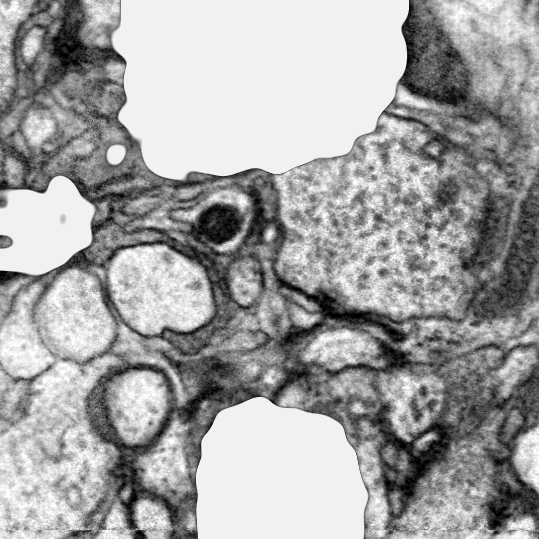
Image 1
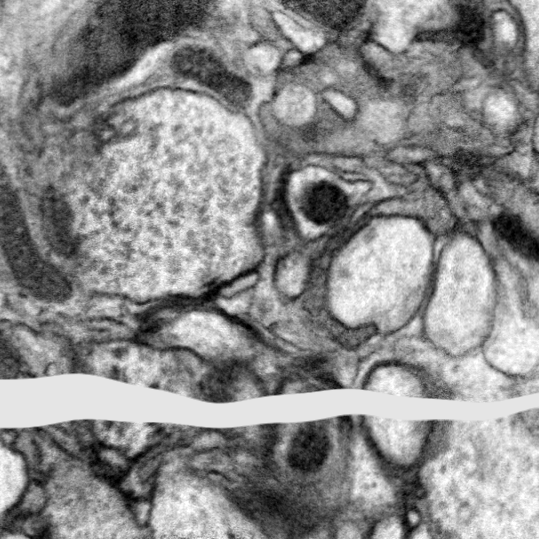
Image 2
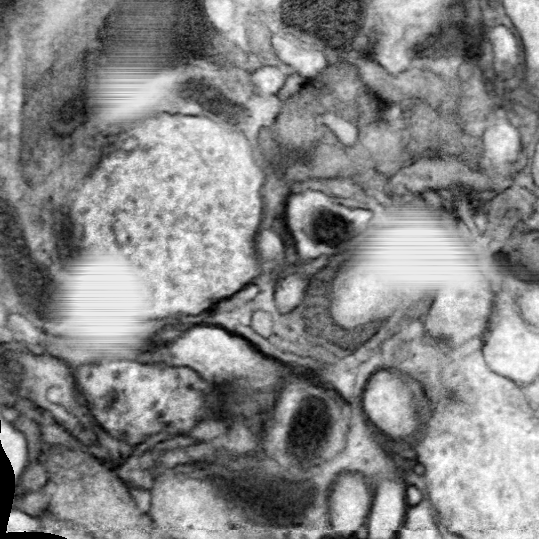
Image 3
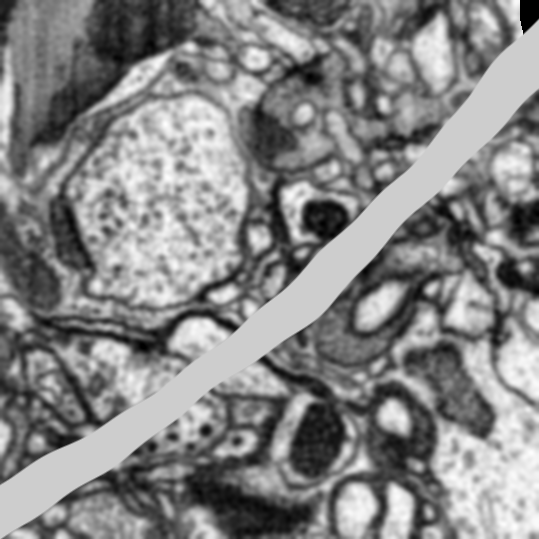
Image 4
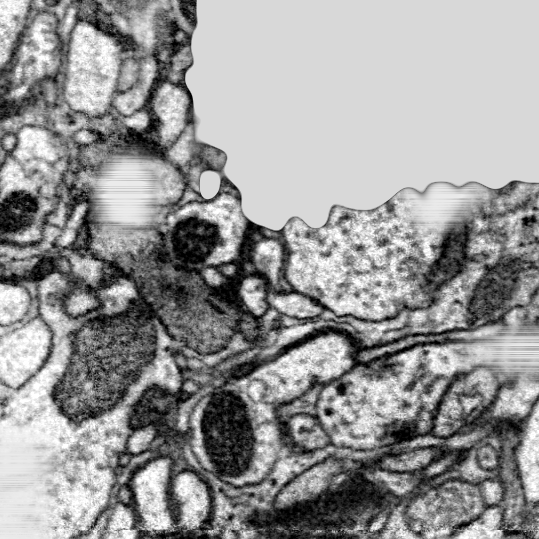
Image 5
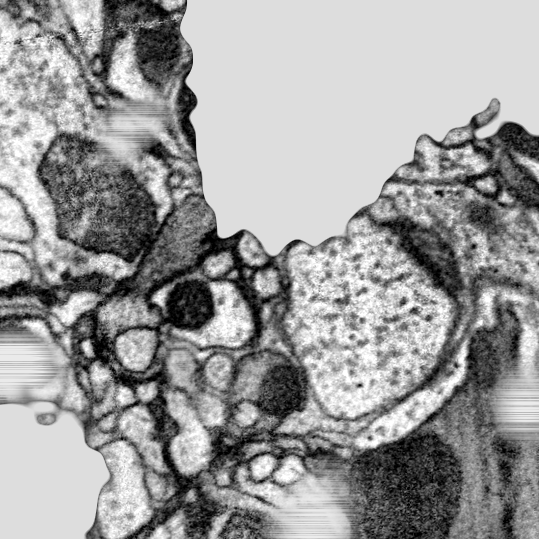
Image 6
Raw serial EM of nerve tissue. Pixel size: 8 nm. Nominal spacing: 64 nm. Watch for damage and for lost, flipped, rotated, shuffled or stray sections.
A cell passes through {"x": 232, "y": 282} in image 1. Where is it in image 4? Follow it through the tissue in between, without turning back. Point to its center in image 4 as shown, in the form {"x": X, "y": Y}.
{"x": 277, "y": 276}

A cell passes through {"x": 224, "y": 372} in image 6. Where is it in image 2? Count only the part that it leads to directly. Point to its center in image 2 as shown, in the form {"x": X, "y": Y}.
{"x": 348, "y": 163}

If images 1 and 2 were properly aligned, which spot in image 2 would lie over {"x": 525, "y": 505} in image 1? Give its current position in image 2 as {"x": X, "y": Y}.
{"x": 13, "y": 526}

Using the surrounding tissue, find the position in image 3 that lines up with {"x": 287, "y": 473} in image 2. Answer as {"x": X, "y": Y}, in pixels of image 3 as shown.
{"x": 287, "y": 454}

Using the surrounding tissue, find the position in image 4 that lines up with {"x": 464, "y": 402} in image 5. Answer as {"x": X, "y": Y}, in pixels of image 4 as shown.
{"x": 62, "y": 388}

